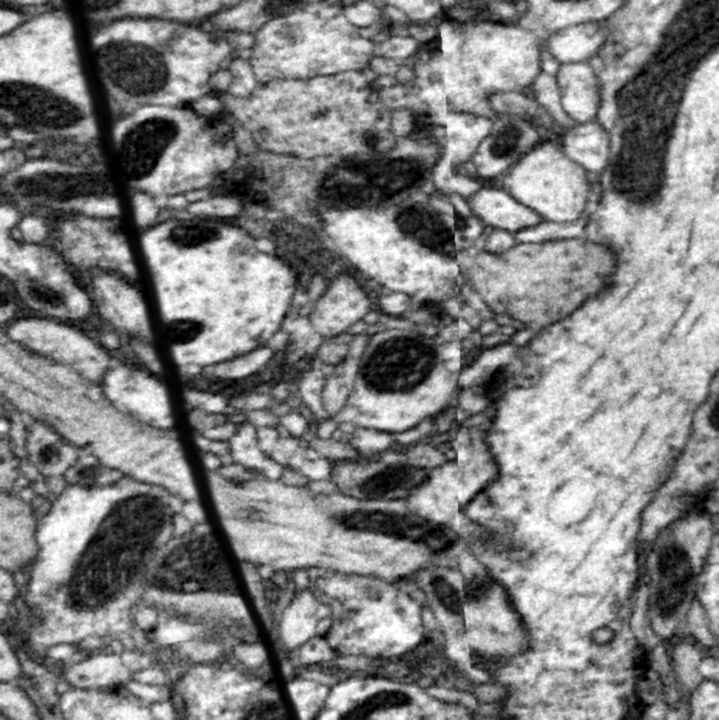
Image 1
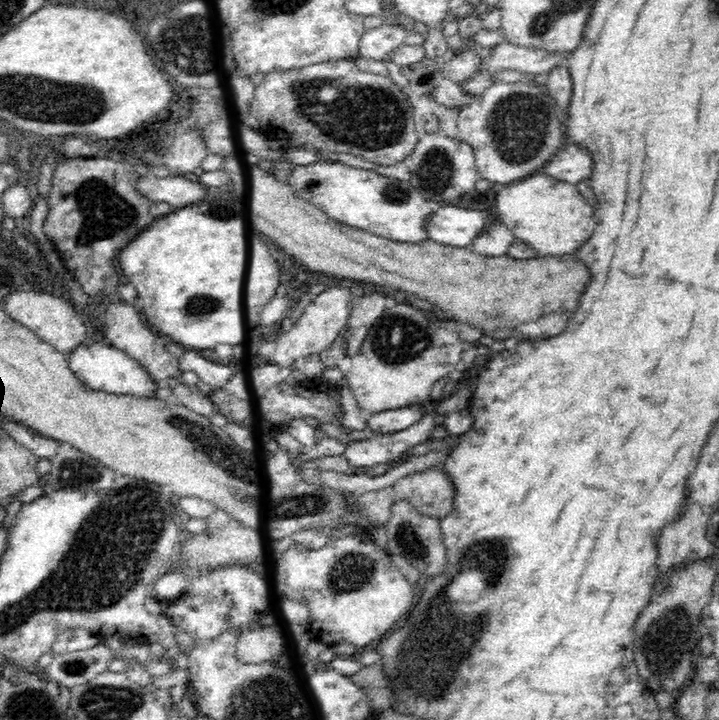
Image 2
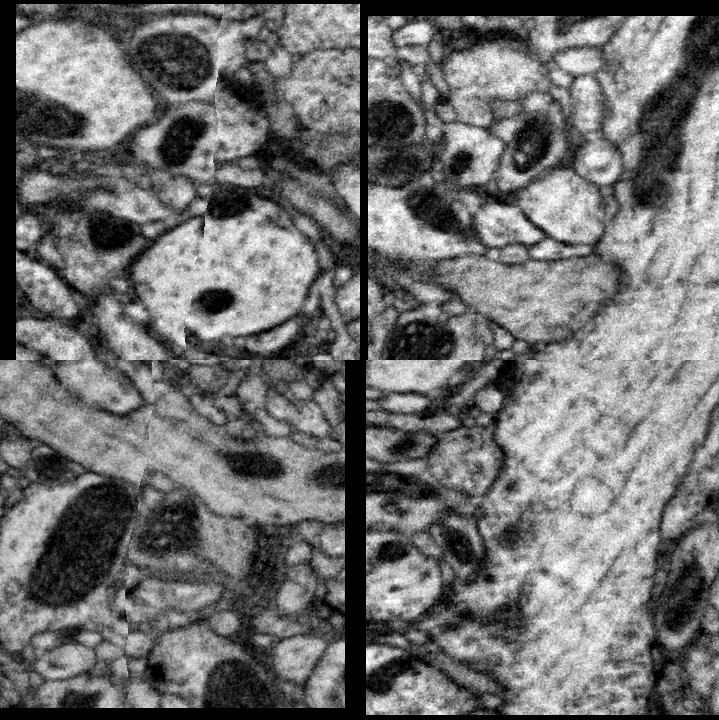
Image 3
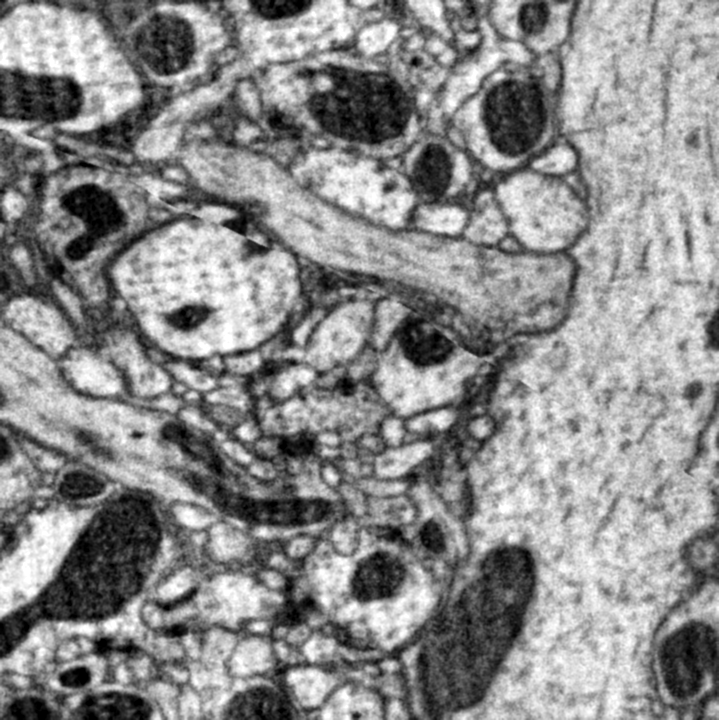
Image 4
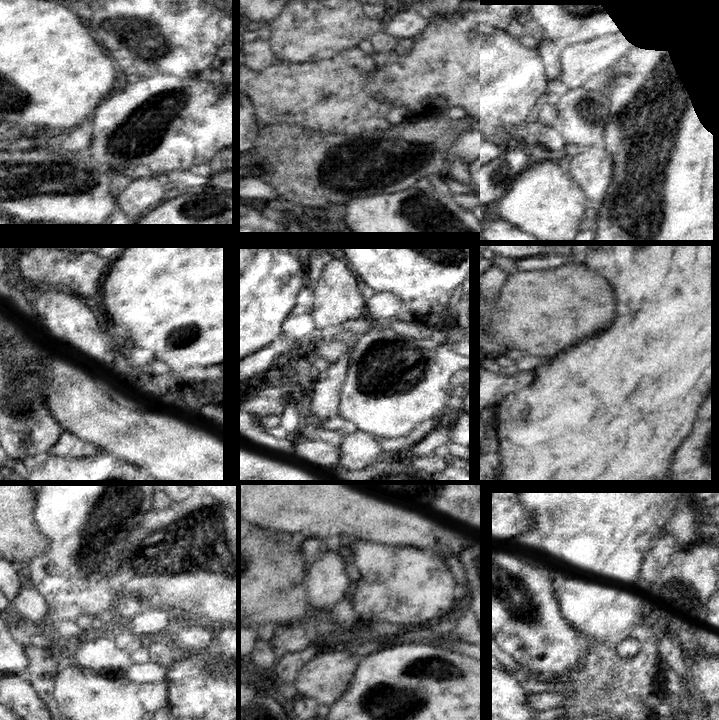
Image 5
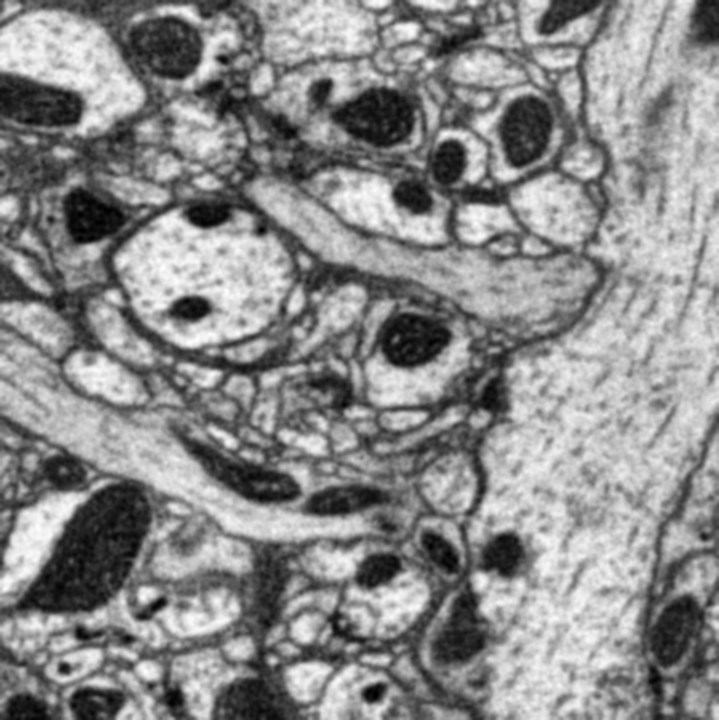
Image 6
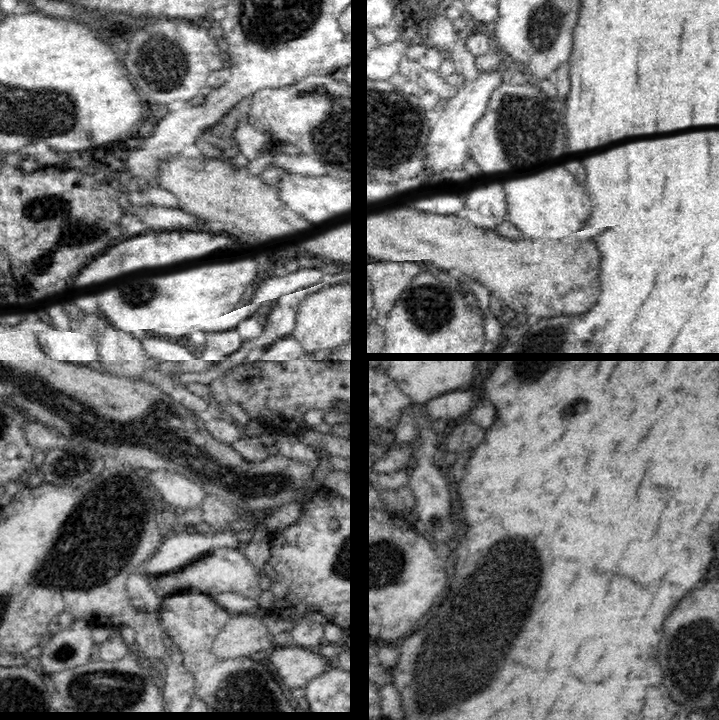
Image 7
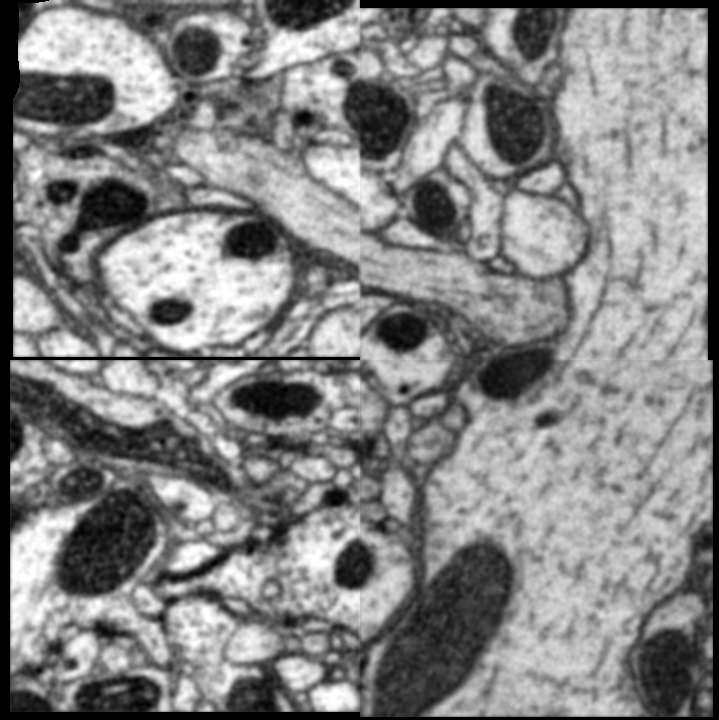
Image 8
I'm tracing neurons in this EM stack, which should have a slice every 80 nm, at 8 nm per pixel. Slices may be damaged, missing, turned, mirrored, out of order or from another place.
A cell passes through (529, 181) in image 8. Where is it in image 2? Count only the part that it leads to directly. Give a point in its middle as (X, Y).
(572, 166)

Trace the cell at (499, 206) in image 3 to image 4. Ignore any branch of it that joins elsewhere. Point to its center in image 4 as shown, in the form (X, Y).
(445, 220)

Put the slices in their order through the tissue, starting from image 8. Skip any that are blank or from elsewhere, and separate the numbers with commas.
8, 7, 4, 2, 6, 3, 1, 5

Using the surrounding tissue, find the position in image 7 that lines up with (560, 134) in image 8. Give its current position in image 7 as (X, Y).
(570, 136)

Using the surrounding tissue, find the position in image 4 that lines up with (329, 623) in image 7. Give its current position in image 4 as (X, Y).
(339, 644)

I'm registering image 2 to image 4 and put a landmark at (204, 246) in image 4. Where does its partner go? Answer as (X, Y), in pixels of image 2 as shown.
(208, 236)

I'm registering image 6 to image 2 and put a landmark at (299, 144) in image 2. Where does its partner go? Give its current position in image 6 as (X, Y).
(315, 141)

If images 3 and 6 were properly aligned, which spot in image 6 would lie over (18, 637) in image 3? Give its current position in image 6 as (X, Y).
(34, 638)

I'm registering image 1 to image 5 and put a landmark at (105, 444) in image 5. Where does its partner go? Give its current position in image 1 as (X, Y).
(135, 464)

